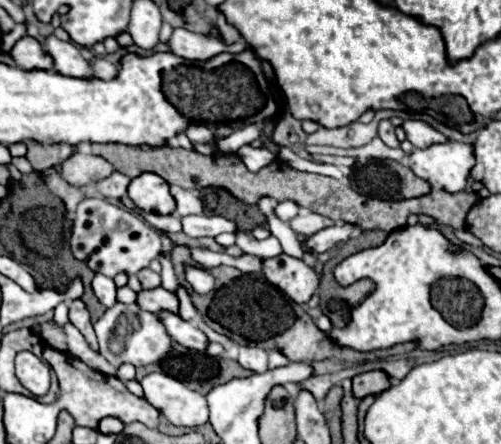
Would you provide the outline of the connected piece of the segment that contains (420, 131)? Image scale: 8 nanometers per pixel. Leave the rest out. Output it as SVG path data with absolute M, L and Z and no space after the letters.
M409 119L403 123L403 129L407 133L407 139L417 147L417 149L425 149L429 145L435 145L431 143L427 137L429 137L429 129L433 131L435 127L431 127L429 123L425 121L417 121L417 119Z

